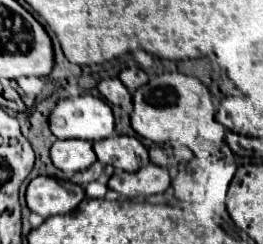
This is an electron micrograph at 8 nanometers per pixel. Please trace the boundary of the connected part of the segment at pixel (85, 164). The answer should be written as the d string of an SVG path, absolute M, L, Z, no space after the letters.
M56 140L50 148L50 158L56 168L64 174L74 174L78 170L86 170L96 162L96 154L92 150L92 142L86 140Z

